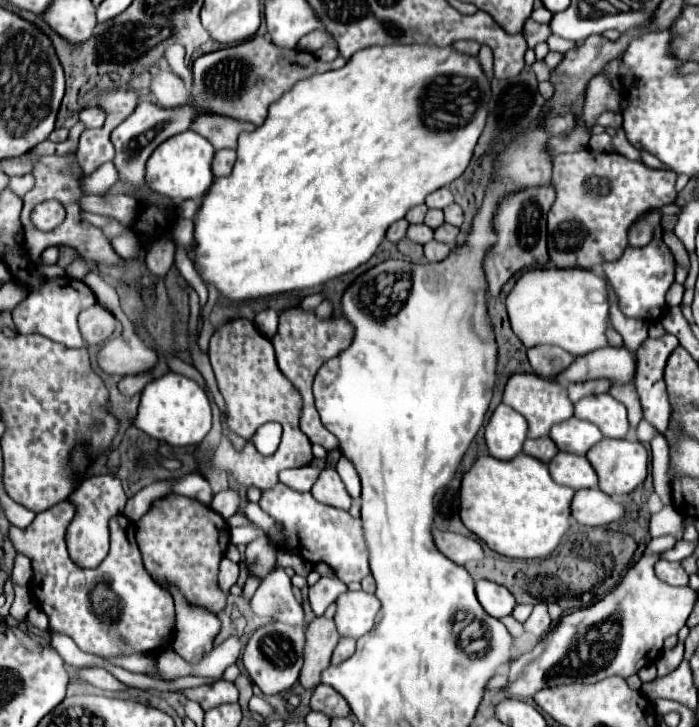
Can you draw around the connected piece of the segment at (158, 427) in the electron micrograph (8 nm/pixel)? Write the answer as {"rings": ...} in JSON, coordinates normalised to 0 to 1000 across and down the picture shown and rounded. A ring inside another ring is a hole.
{"rings":[[[236,513],[227,521],[219,521],[202,541],[199,568],[193,585],[225,607],[236,607],[247,615],[285,612],[302,590],[302,560],[290,532],[259,513]]]}

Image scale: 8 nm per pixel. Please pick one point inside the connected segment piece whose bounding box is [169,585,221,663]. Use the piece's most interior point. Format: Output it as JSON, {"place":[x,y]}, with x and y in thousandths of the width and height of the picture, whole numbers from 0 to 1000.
{"place":[280,864]}

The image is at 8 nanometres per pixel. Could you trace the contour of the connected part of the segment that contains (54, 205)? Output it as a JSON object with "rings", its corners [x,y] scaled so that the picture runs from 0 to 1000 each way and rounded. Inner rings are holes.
{"rings":[[[64,276],[56,282],[56,304],[47,304],[47,307],[50,312],[70,318],[70,315],[79,315],[90,304],[90,296],[93,290],[82,276]]]}

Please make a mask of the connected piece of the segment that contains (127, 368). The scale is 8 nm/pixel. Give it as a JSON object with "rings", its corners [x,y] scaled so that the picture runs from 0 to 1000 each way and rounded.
{"rings":[[[193,458],[187,464],[167,464],[147,475],[139,486],[139,502],[153,516],[190,516],[225,502],[225,486],[210,477]]]}

